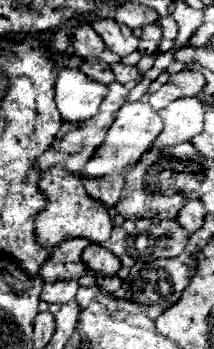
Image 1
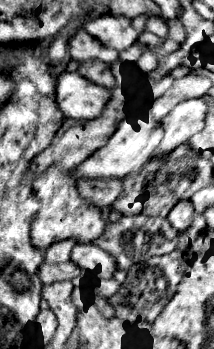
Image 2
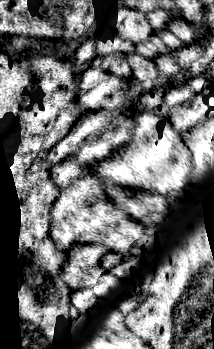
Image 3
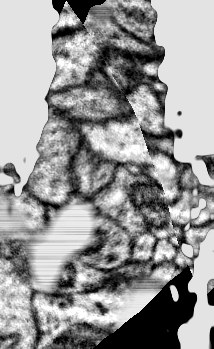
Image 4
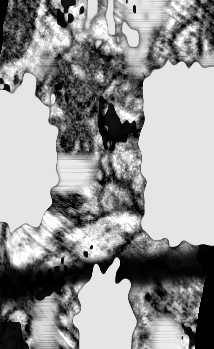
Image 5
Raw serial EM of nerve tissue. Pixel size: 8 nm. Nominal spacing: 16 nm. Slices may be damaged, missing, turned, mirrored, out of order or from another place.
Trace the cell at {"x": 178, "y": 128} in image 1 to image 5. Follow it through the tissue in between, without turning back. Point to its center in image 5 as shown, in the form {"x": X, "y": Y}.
{"x": 33, "y": 233}

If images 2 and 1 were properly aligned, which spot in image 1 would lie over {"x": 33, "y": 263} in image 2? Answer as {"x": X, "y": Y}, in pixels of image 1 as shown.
{"x": 35, "y": 263}

